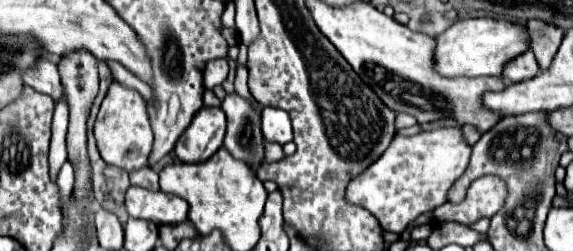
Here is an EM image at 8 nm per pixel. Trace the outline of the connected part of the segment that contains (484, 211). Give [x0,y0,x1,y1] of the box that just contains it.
[433,175,505,225]

